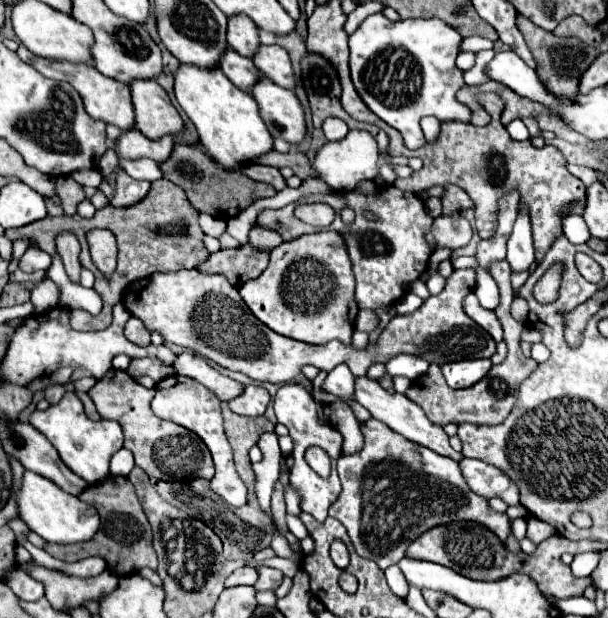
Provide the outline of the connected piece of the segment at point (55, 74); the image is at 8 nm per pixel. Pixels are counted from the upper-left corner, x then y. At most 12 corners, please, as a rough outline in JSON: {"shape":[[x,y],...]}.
{"shape":[[16,54],[52,80],[70,82],[94,120],[136,128],[128,84],[94,66]]}

